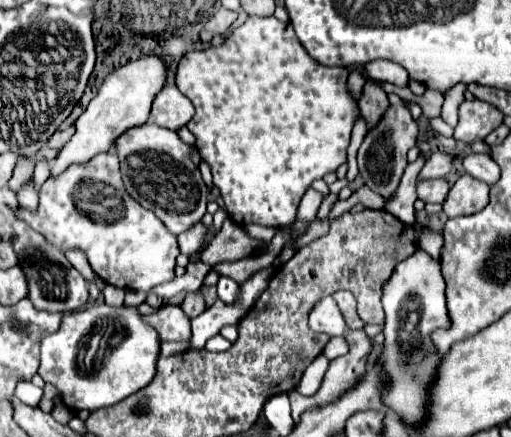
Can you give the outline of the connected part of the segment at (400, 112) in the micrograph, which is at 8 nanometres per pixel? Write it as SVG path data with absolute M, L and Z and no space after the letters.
M389 95L389 107L383 113L383 117L377 121L373 129L367 131L365 141L359 147L357 161L359 161L359 173L365 179L365 185L377 193L381 193L385 199L391 197L391 193L397 189L399 179L407 167L407 151L415 147L417 143L417 121L411 117L409 107L405 101L397 95Z

